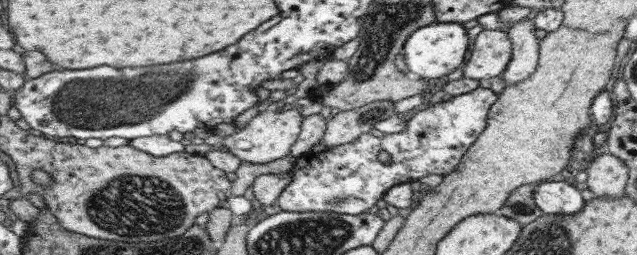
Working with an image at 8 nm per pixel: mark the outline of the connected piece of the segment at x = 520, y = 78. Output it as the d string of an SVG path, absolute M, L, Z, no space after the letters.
M532 16L517 21L508 30L513 54L508 70L501 76L507 85L523 82L538 69L541 40L535 30L537 27Z

